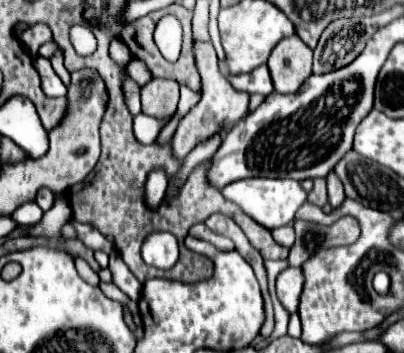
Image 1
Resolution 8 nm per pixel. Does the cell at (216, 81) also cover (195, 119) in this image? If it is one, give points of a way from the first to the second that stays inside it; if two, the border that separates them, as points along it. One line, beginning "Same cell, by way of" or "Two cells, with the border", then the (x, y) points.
Same cell, by way of (206, 100)

